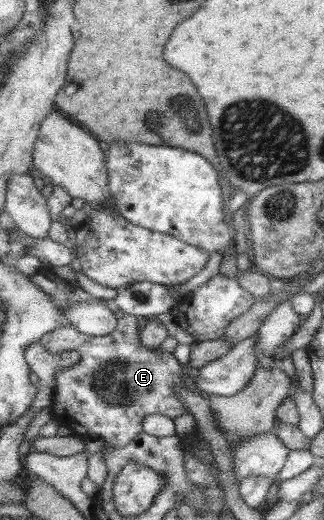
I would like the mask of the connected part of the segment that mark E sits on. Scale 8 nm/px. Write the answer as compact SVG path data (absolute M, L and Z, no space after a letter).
M114 299L101 300L119 319L117 330L106 336L92 336L64 326L45 334L41 343L54 354L68 350L82 353L79 363L58 371L58 392L53 415L61 425L82 438L102 438L115 447L125 447L138 433L147 414L162 414L175 419L188 414L178 397L178 388L196 386L189 366L185 366L173 353L164 353L159 346L148 348L140 342L140 318L118 308Z

